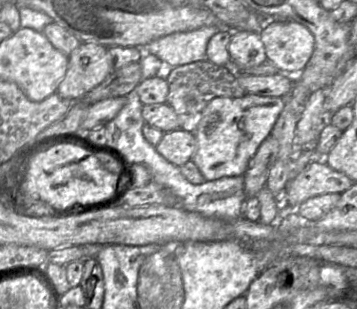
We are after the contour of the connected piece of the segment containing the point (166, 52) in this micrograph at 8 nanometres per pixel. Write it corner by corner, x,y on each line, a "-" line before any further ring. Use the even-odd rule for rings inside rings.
205,26
205,27
201,27
199,29
195,29
192,31
172,33
170,35
151,41
150,43
146,45
134,46
134,47
137,47
141,51
141,57
142,57
142,52
150,53
157,56
159,59
161,59
164,63
168,64
169,66
176,67
176,66
189,64
196,61
208,60
207,55
206,55
207,44
210,38
221,30
228,30
228,28
219,28
218,26

